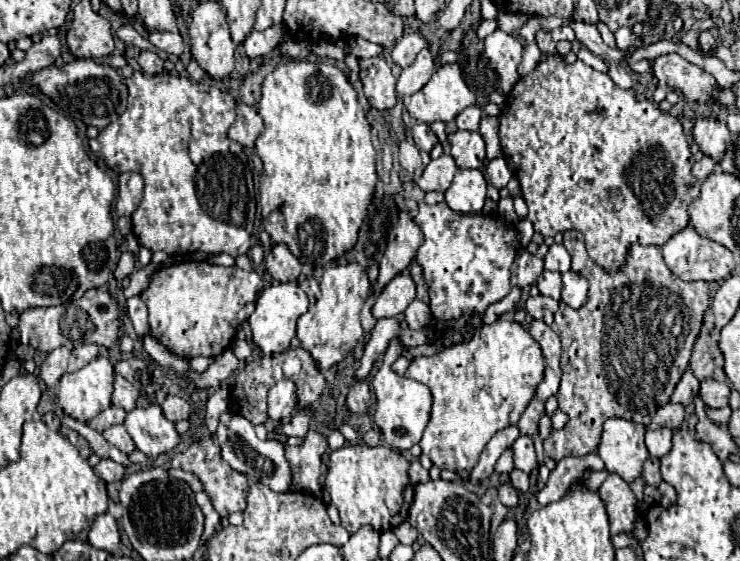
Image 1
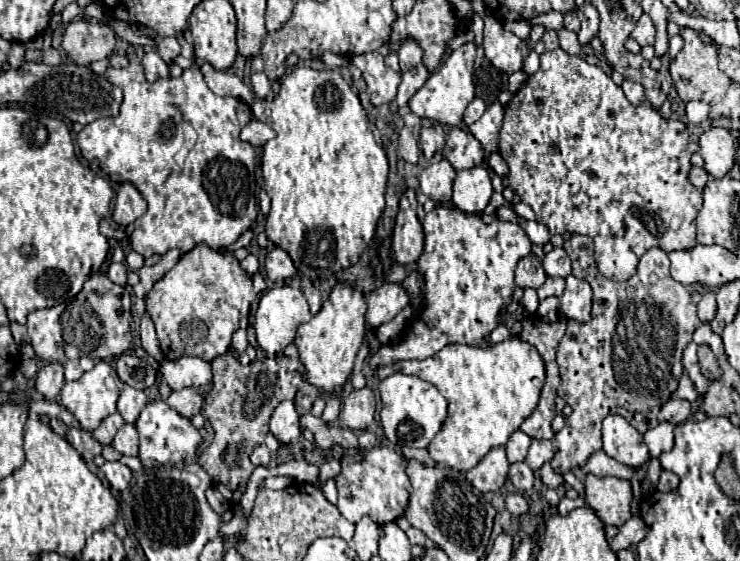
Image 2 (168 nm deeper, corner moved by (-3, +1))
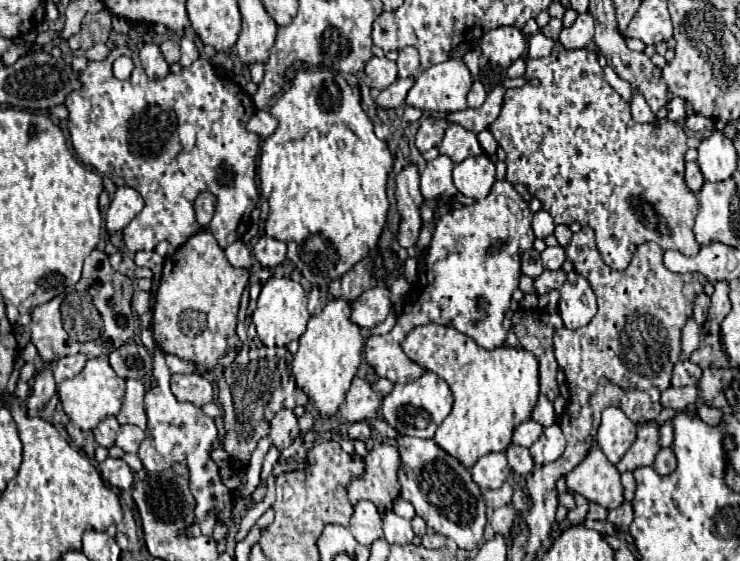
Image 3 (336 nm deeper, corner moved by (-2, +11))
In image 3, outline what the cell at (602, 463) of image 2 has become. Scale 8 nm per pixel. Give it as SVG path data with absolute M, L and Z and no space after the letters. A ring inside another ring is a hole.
M646 421L644 425L638 427L638 431L640 431L640 435L636 437L634 445L628 449L624 459L616 465L616 469L620 473L634 471L636 467L642 467L642 465L652 465L656 453L660 451L660 445L658 445L660 431L658 431L656 421Z

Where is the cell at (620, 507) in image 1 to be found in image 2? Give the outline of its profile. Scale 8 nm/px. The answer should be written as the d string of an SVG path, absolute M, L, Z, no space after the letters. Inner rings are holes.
M585 477L585 499L605 525L621 527L631 519L631 483L617 477Z

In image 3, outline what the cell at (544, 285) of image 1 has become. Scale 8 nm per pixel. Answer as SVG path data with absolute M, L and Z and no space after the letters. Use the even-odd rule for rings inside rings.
M562 269L558 271L544 271L540 277L534 279L534 287L536 287L536 293L538 295L544 295L552 289L560 289L566 281L566 273Z

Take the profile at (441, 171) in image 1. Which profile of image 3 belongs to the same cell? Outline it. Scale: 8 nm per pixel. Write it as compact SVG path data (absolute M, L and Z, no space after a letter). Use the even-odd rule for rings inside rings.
M438 155L434 161L428 161L420 175L420 191L426 201L446 201L458 193L452 183L452 167L454 163L446 155Z

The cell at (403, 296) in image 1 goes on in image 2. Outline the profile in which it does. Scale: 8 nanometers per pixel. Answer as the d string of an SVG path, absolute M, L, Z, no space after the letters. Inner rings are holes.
M385 283L367 295L367 305L369 309L365 321L371 329L377 329L409 305L409 295L401 283Z

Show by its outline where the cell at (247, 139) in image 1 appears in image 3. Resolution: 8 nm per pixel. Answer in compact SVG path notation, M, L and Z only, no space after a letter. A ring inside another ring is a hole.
M266 109L256 111L256 113L252 115L252 119L248 121L248 125L246 125L248 131L260 135L262 139L270 137L270 135L276 131L276 127L278 127L278 121L276 121L276 119L274 119Z

